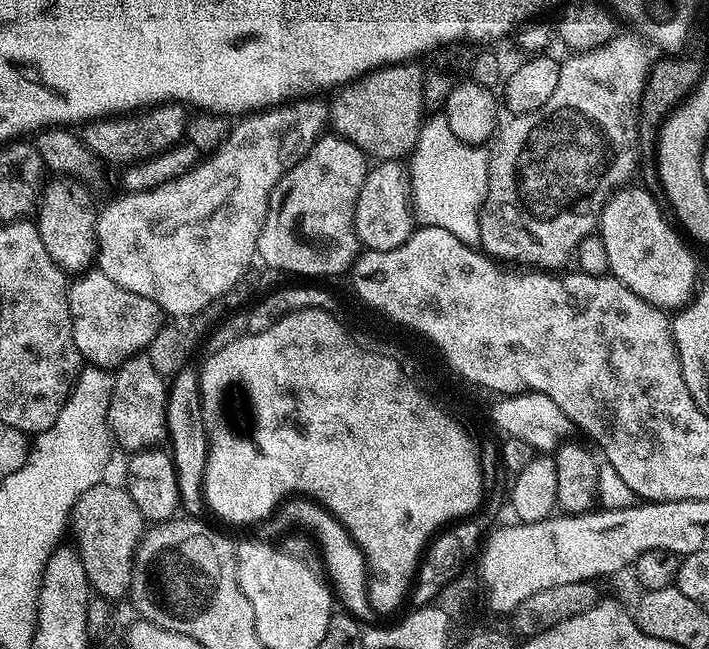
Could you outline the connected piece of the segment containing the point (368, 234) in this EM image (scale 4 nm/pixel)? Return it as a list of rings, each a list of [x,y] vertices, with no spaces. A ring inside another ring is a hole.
[[[382,160],[373,163],[362,182],[362,190],[356,199],[356,237],[369,252],[385,252],[394,250],[394,246],[402,246],[406,238],[414,231],[414,209],[412,207],[412,181],[407,167],[403,168],[400,160]]]

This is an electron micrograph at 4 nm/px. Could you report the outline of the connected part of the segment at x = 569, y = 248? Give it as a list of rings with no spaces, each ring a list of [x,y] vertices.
[[[616,34],[612,40],[596,49],[588,52],[577,52],[569,55],[561,63],[558,74],[558,86],[550,98],[538,110],[533,112],[521,112],[513,115],[512,120],[505,119],[499,125],[488,153],[488,189],[484,195],[484,203],[480,205],[480,243],[479,247],[487,255],[503,262],[508,266],[523,266],[528,270],[560,270],[564,263],[571,261],[576,254],[576,247],[582,242],[582,238],[593,235],[600,223],[600,212],[606,206],[606,202],[612,197],[613,192],[619,192],[621,188],[629,183],[628,180],[638,168],[638,153],[640,151],[640,99],[644,89],[644,81],[648,78],[650,59],[648,60],[649,49],[645,41],[639,35],[622,36]]]

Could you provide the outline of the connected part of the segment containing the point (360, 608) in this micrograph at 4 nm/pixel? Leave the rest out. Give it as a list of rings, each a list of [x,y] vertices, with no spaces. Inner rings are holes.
[[[295,497],[287,499],[267,520],[263,521],[262,529],[265,537],[280,534],[290,528],[306,528],[315,530],[318,540],[322,546],[321,561],[327,581],[330,583],[333,595],[339,605],[355,617],[362,624],[373,623],[378,614],[370,606],[367,591],[368,571],[367,563],[349,535],[348,530],[341,526],[337,520],[323,508],[323,505],[312,501],[307,497]],[[341,602],[341,604],[340,604]]]

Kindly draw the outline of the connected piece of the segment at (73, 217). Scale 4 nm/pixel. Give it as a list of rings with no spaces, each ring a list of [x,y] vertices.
[[[52,178],[45,183],[41,193],[38,211],[34,216],[36,229],[40,232],[42,246],[46,246],[46,254],[66,274],[80,274],[93,267],[96,260],[96,217],[97,209],[92,209],[92,196],[81,181],[75,178]]]

